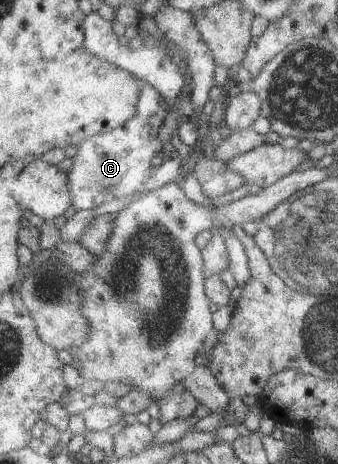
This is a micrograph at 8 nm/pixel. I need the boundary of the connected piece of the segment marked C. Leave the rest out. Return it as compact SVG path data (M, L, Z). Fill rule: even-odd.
M135 77L142 87L138 115L122 128L107 132L107 135L99 134L94 138L89 138L80 145L77 154L72 158L72 168L68 176L73 209L92 210L111 199L131 195L137 191L151 192L171 182L179 182L186 196L201 207L212 210L217 208L218 202L206 194L194 173L184 171L182 161L170 159L156 170L151 169L151 159L159 151L164 151L164 143L160 140L159 132L163 127L164 119L168 116L168 109L165 109L161 102L164 98L157 89L145 80Z

